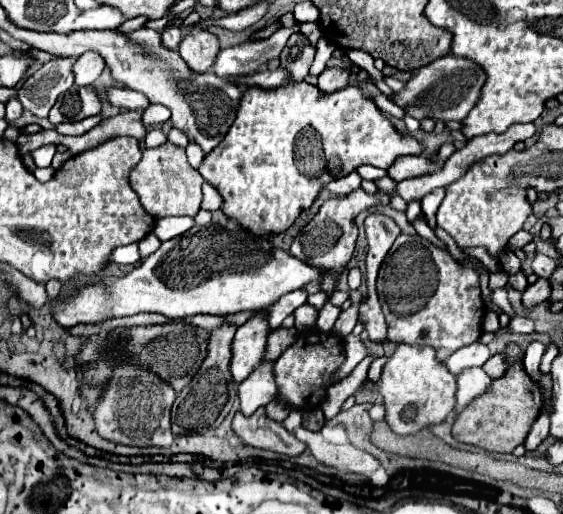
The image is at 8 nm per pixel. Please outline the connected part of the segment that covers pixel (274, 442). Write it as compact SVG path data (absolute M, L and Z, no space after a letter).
M260 407L260 411L256 411L252 417L236 413L232 429L250 447L282 453L288 457L298 457L306 449L306 443L298 441L294 433L284 429L282 423L268 419L264 407Z

